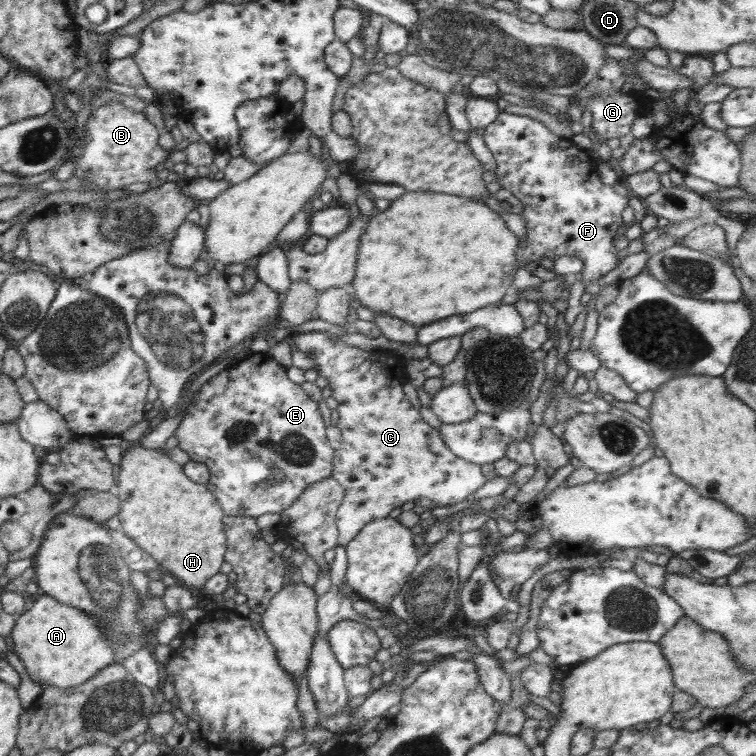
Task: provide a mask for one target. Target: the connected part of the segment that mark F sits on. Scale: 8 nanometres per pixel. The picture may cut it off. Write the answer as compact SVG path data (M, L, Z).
M501 111L501 113L496 117L494 122L491 122L486 128L483 136L484 143L489 147L490 153L494 155L494 159L496 159L496 181L501 185L502 189L506 189L510 191L520 202L522 203L522 219L526 221L526 234L525 241L522 241L517 246L515 260L520 267L526 267L525 264L529 264L529 262L538 262L541 256L547 256L548 258L554 260L559 256L564 254L569 254L570 256L576 256L583 260L583 269L582 273L582 281L586 283L596 283L601 278L606 276L608 272L612 272L614 268L619 265L620 259L616 255L617 250L612 243L614 240L614 236L617 234L616 230L620 226L622 226L622 212L629 204L630 194L628 194L628 190L624 188L622 185L615 184L613 186L609 186L608 184L603 184L602 180L599 176L599 172L597 170L597 165L599 160L595 159L591 156L589 151L582 150L578 146L576 146L570 138L556 136L553 132L550 132L542 122L536 120L530 116L520 116L517 114L510 114L506 111Z

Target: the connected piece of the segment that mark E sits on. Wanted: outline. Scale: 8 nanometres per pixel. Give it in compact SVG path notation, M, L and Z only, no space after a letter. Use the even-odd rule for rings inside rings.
M251 352L240 362L221 370L220 373L204 383L202 387L193 394L193 401L187 406L183 414L184 418L180 426L178 426L178 429L175 430L174 436L178 438L178 446L184 450L184 452L187 452L192 460L205 464L208 467L210 476L209 481L207 482L207 487L218 499L218 502L226 516L248 516L250 518L258 518L258 516L262 516L262 514L280 515L283 510L286 510L291 504L294 504L294 501L307 486L331 477L335 449L330 446L329 440L326 438L326 424L324 424L323 417L320 415L320 411L318 410L318 402L312 400L310 396L303 391L301 385L290 381L286 372L287 368L278 364L275 360L272 360L267 353ZM260 458L266 458L266 466L268 470L278 469L283 478L277 480L275 484L268 484L266 480L260 480L260 482L256 482L256 484L250 484L250 482L246 482L244 478L240 478L238 466L244 466L244 464L240 464L240 462L244 462L244 460L260 460Z

